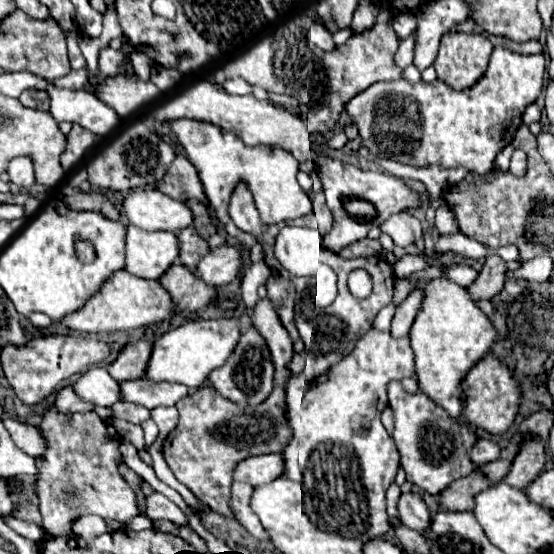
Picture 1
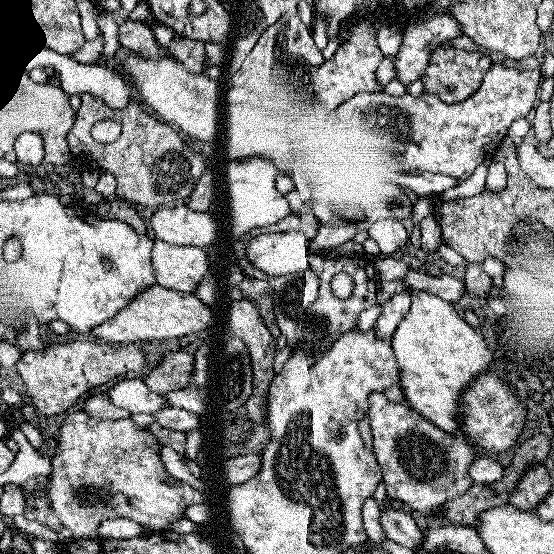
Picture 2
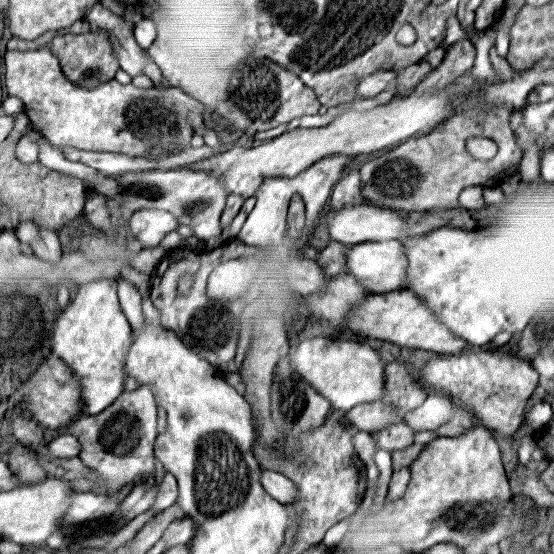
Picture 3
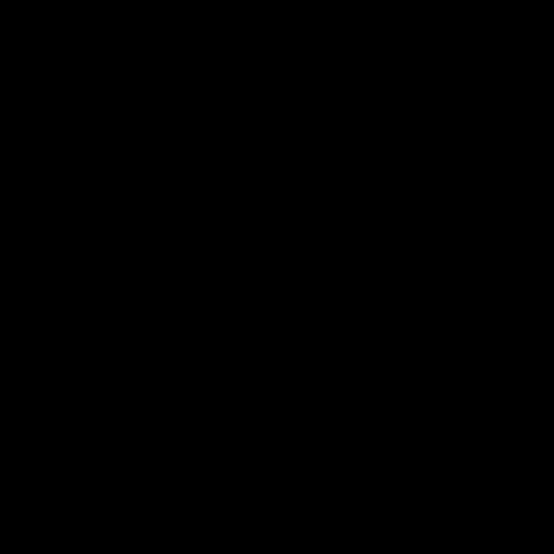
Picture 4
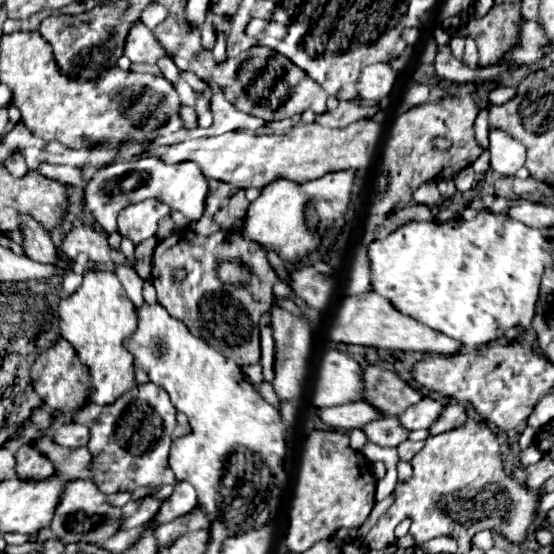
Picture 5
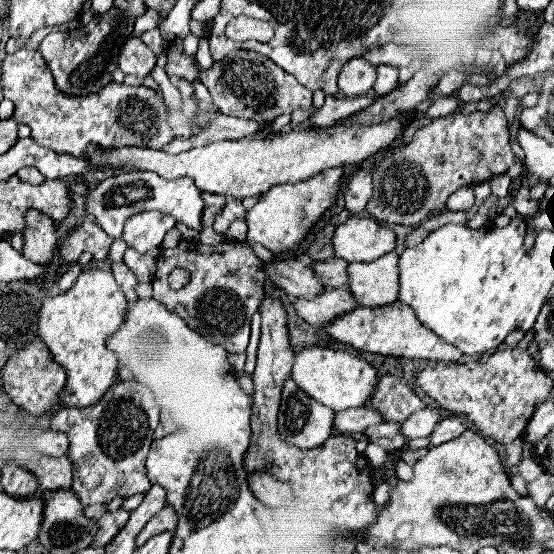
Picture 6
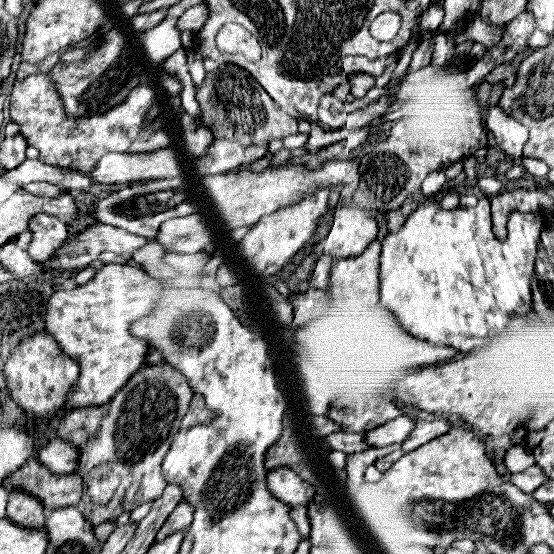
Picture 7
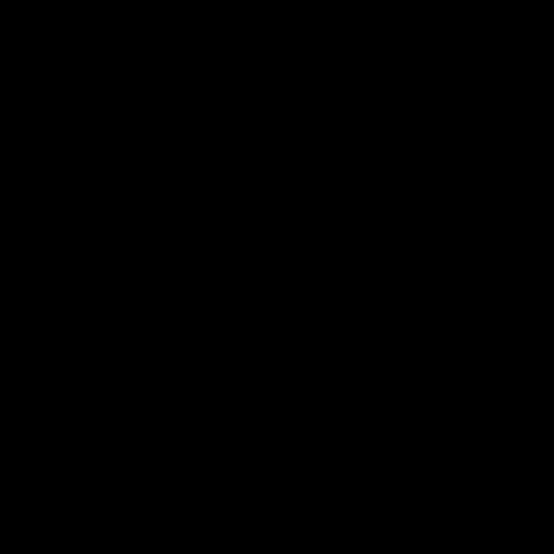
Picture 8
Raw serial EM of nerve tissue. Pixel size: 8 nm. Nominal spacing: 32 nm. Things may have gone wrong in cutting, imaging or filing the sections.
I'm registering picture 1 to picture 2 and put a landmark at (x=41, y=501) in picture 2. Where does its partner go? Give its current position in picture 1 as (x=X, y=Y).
(x=25, y=499)

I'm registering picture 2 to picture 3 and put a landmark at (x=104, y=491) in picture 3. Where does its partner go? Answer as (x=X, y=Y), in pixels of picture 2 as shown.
(x=445, y=522)

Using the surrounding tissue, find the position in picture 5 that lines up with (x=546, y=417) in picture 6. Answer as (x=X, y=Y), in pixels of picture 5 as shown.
(x=550, y=405)

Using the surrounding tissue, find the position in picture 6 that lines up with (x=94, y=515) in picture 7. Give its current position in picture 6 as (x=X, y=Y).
(x=82, y=498)

